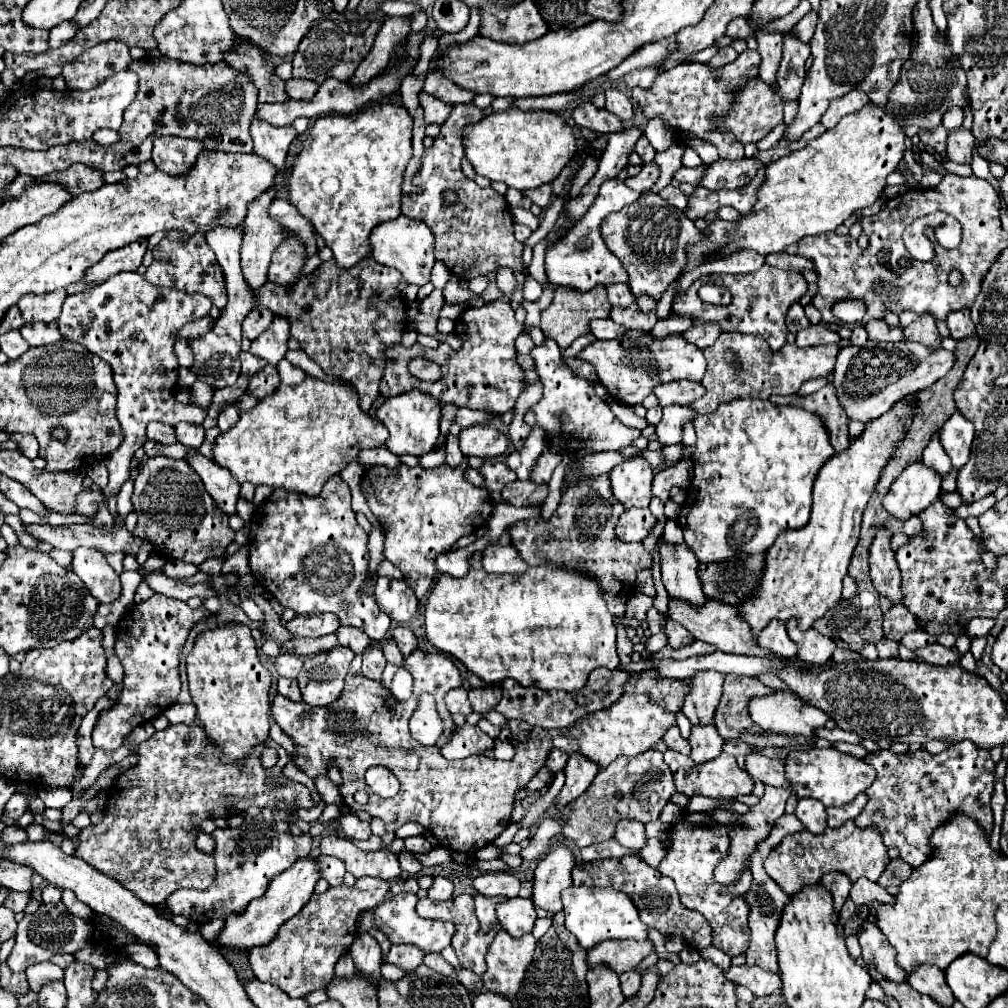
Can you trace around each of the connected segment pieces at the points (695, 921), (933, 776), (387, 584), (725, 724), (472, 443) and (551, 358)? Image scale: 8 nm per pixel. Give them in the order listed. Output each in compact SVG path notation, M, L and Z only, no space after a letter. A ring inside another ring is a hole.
M624 856L620 860L608 858L608 860L596 860L596 862L578 862L572 870L574 886L598 886L598 888L616 888L630 896L634 906L640 912L640 920L648 924L650 928L656 928L662 936L682 936L690 948L702 952L704 948L712 946L712 934L710 924L702 914L686 910L682 906L676 886L670 878L662 876L656 868L648 866L640 856Z
M960 742L936 756L926 750L906 754L880 750L868 754L866 762L876 768L876 780L866 788L868 804L854 822L858 828L876 828L888 848L898 848L904 862L920 866L930 860L930 854L934 852L934 846L930 846L932 830L946 824L946 820L956 814L976 820L990 838L994 828L990 808L994 792L994 762L988 750L976 748L972 742ZM940 780L942 786L934 786Z
M388 576L378 578L374 596L380 610L397 622L409 621L418 610L418 598L410 590L410 586Z
M726 676L724 680L724 694L720 706L714 716L714 726L718 734L728 740L738 740L742 730L752 734L766 734L760 726L754 726L748 712L750 698L760 698L772 694L774 690L764 686L756 678L740 678L740 676Z
M476 424L462 430L460 450L464 456L478 456L482 460L500 458L506 452L506 436L490 424Z
M546 338L544 346L536 346L530 352L530 356L536 362L536 372L544 386L544 394L542 394L542 400L526 412L526 422L536 424L544 430L550 448L554 448L560 454L574 454L582 448L622 450L640 436L640 430L624 426L612 414L612 410L608 410L610 406L598 400L590 380L580 378L562 362L562 352L554 340Z

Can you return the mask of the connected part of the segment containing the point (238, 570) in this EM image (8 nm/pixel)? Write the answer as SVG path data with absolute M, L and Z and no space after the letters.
M242 546L236 554L228 556L224 566L222 566L222 574L238 574L238 576L244 576L244 574L250 574L250 566L248 566L248 548Z

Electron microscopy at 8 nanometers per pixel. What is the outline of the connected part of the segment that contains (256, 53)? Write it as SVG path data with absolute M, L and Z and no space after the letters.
M238 38L238 42L240 42L238 52L226 54L224 60L232 68L250 74L254 86L260 90L260 96L258 96L260 102L284 102L286 100L286 88L284 88L286 82L274 74L274 66L266 60L266 54L262 50L246 44L240 38Z

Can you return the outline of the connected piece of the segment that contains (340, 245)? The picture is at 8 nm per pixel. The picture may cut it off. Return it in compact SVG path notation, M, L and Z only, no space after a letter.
M378 102L352 114L322 116L310 128L292 168L288 188L290 202L302 216L312 222L314 230L326 240L326 246L334 252L338 266L350 268L362 258L370 256L368 236L372 228L400 216L402 174L408 166L408 160L412 158L412 124L414 120L404 106Z

